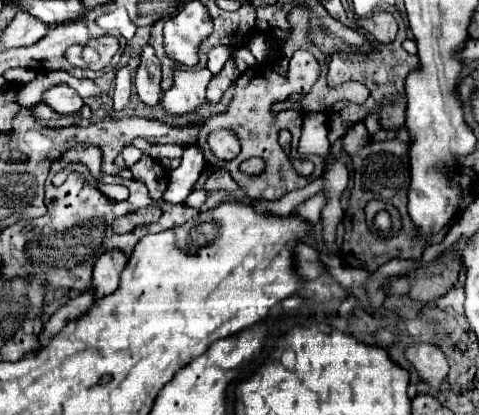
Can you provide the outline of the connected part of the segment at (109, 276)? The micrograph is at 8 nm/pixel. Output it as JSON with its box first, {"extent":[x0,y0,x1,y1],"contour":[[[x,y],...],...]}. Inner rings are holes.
{"extent":[91,251,127,299],"contour":[[[105,251],[93,267],[91,289],[95,291],[95,299],[101,299],[113,293],[119,285],[119,275],[127,263],[127,257],[121,251]]]}

